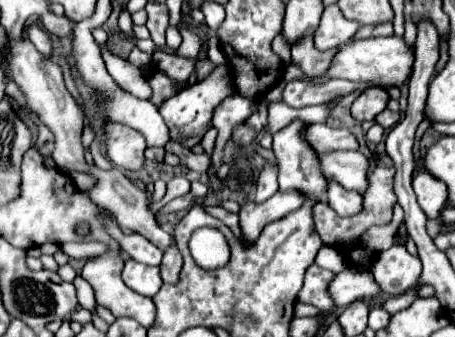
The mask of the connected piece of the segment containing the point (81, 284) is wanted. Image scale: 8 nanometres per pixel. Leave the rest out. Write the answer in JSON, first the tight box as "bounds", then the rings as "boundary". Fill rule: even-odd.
{"bounds":[73,276,95,310],"boundary":[[[77,276],[77,278],[73,280],[73,286],[75,286],[75,290],[77,290],[77,300],[79,300],[79,304],[81,304],[83,308],[87,308],[87,310],[93,310],[93,308],[95,308],[95,296],[93,296],[91,284],[89,284],[83,276]]]}

